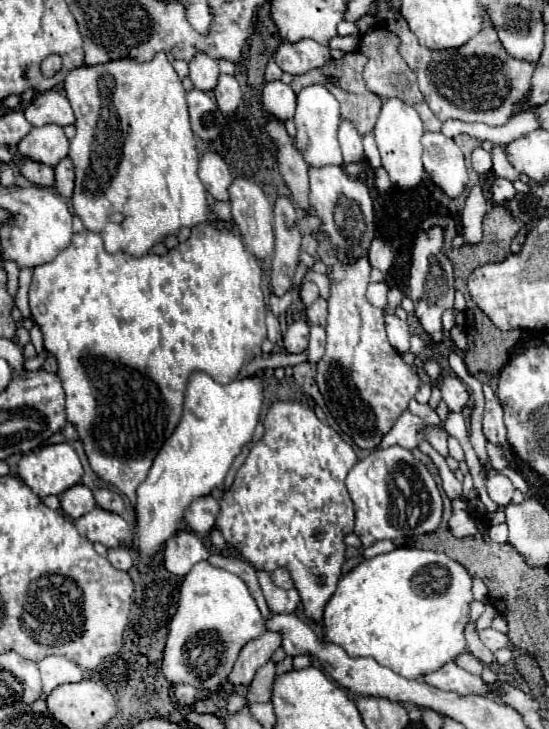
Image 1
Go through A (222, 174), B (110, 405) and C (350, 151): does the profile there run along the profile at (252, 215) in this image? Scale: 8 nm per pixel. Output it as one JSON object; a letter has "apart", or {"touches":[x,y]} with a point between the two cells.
{"A":{"touches":[228,189]},"B":{"touches":[246,249]},"C":"apart"}

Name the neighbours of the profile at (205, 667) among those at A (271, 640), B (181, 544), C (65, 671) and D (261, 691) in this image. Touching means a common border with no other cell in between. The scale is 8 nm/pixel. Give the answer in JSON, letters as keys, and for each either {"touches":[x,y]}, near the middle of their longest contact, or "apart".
{"A":{"touches":[239,654]},"B":{"touches":[192,567]},"C":"apart","D":"apart"}

